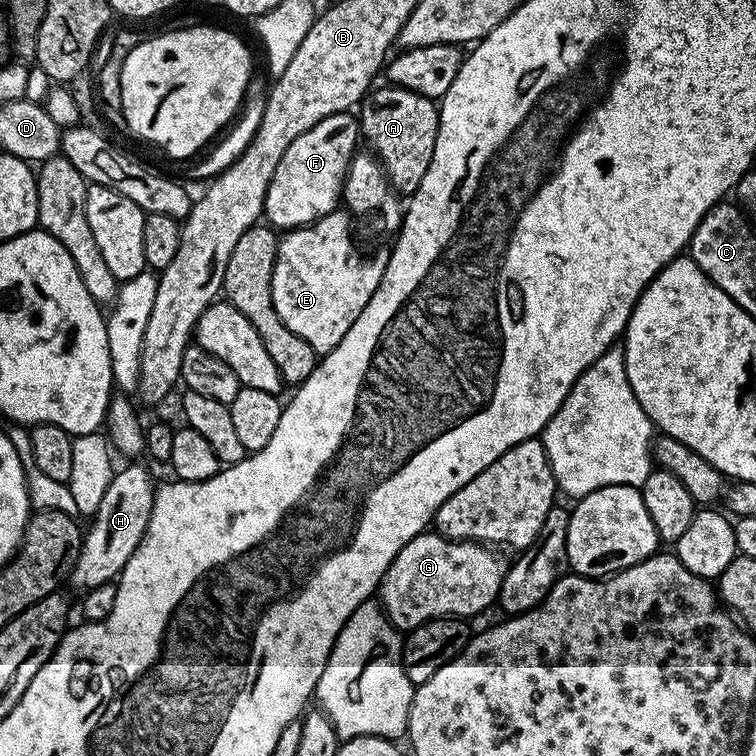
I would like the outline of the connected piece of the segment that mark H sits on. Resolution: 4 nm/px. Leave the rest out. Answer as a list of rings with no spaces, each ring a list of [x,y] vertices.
[[[140,462],[129,463],[132,464],[129,468],[124,468],[121,472],[119,469],[113,475],[110,486],[106,486],[106,494],[102,494],[102,502],[98,506],[98,510],[91,517],[90,523],[92,525],[86,528],[83,533],[78,562],[72,568],[70,577],[70,584],[80,588],[79,590],[113,583],[126,566],[126,562],[130,562],[134,550],[138,550],[138,542],[142,542],[142,538],[146,534],[146,526],[150,522],[150,510],[154,506],[154,498],[156,497],[156,488],[154,483],[152,484],[151,474],[142,465],[136,463]]]

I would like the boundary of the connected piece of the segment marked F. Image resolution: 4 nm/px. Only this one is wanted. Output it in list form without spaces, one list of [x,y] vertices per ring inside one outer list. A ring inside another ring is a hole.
[[[352,112],[330,114],[318,122],[318,126],[310,126],[306,134],[298,134],[294,142],[290,142],[286,154],[282,154],[282,162],[278,162],[278,170],[274,170],[274,178],[270,178],[270,186],[266,190],[263,219],[277,230],[301,228],[313,224],[326,214],[337,211],[342,204],[344,177],[352,167],[352,158],[361,143],[360,121]]]

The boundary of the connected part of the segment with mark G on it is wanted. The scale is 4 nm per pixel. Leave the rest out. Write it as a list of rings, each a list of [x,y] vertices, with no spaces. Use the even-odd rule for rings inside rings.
[[[435,530],[422,531],[390,562],[390,570],[380,579],[378,603],[404,634],[431,620],[476,616],[499,601],[502,578],[508,573],[508,564],[492,552],[475,540],[447,540]]]

